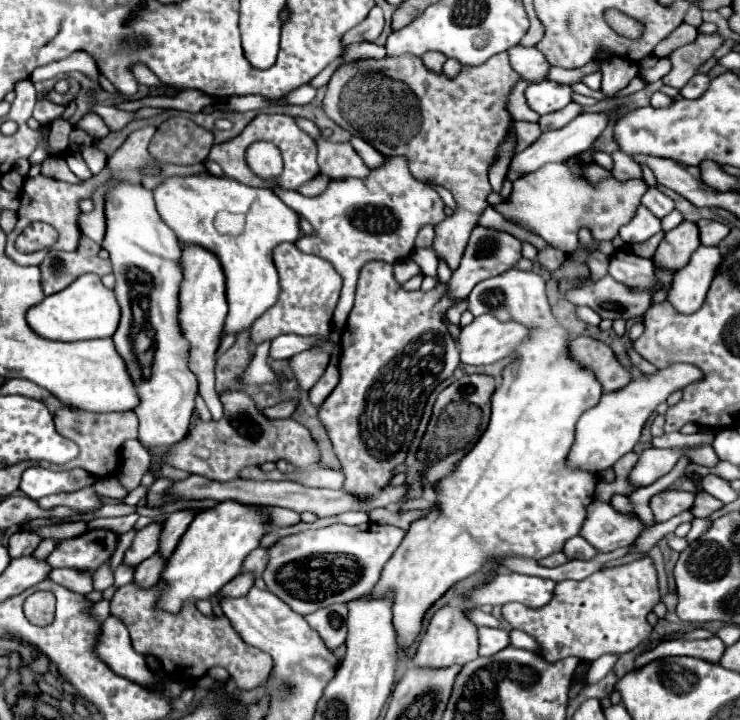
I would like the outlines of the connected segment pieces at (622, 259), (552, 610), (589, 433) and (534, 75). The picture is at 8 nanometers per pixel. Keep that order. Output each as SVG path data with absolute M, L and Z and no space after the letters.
M618 250L612 254L608 274L628 288L648 288L656 280L652 260L630 250Z
M642 556L622 566L602 568L584 580L558 582L554 598L542 608L528 608L518 602L504 604L502 618L512 628L530 634L540 646L540 656L548 662L558 662L566 656L592 662L608 652L630 652L648 640L652 626L646 616L658 602L660 590L654 562L650 556Z
M672 364L666 370L660 370L656 376L650 376L650 378L642 376L640 380L634 380L616 392L602 394L600 402L594 408L586 410L576 424L576 440L566 458L568 468L598 474L614 466L618 458L622 458L634 448L634 444L640 438L642 426L646 424L648 416L656 410L656 406L664 402L670 392L682 390L686 384L692 384L700 378L702 378L702 372L696 366Z
M512 46L512 50L508 50L510 54L510 64L512 68L528 82L544 82L548 80L548 70L550 64L544 58L544 54L540 54L536 48L524 48L524 46Z

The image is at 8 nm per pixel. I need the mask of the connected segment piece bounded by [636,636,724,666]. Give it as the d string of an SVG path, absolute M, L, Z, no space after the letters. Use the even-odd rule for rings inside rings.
M718 636L708 640L682 640L682 642L662 642L660 646L638 656L636 666L644 666L644 662L652 662L664 656L696 656L708 662L718 662L724 652L724 644Z

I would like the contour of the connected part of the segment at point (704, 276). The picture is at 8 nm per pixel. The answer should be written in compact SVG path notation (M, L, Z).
M700 246L692 254L690 262L674 274L674 288L668 302L672 302L682 314L696 312L702 306L722 262L724 254L718 246Z

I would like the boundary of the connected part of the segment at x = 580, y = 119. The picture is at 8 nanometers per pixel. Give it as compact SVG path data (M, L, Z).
M584 112L580 116L576 116L572 122L568 122L566 126L558 128L558 130L546 130L542 132L542 136L524 152L516 154L516 158L512 158L510 162L510 170L508 170L508 178L514 180L518 176L524 176L528 172L534 172L538 168L542 168L548 162L562 162L568 156L580 154L584 150L590 150L592 144L596 142L596 138L604 132L604 128L610 122L610 114L608 112Z

